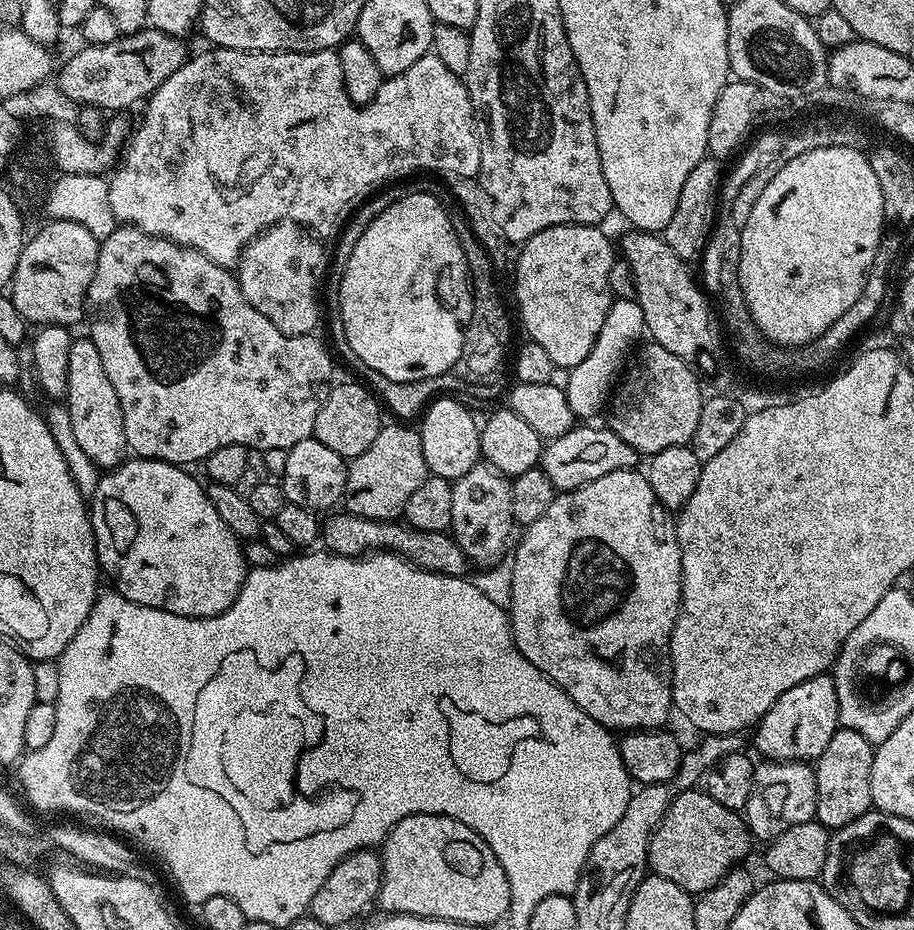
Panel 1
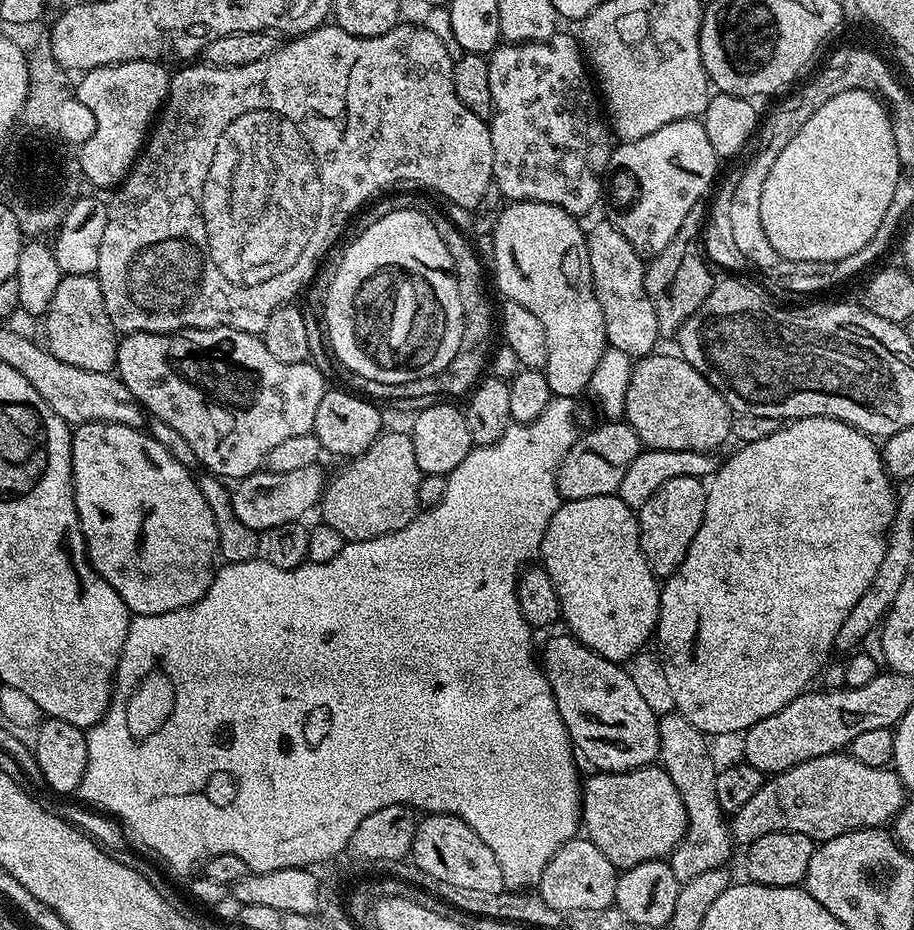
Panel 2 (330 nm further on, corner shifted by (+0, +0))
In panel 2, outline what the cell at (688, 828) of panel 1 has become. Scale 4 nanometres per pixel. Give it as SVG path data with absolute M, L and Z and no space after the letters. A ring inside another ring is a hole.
M649 766L635 768L629 772L602 772L591 773L593 776L582 784L582 828L586 838L616 869L633 868L647 860L662 860L671 857L673 850L679 846L688 829L686 806L682 806L682 794L678 794L678 786L670 782L670 774L666 774L663 766Z

